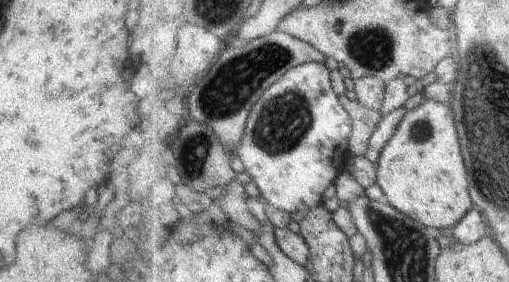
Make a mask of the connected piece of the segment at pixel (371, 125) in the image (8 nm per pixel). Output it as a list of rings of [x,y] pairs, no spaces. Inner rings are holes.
[[[345,94],[342,96],[342,101],[343,104],[346,104],[347,110],[354,120],[354,132],[350,140],[352,154],[355,157],[366,156],[371,138],[377,132],[384,112],[369,108],[359,100],[349,100]]]

